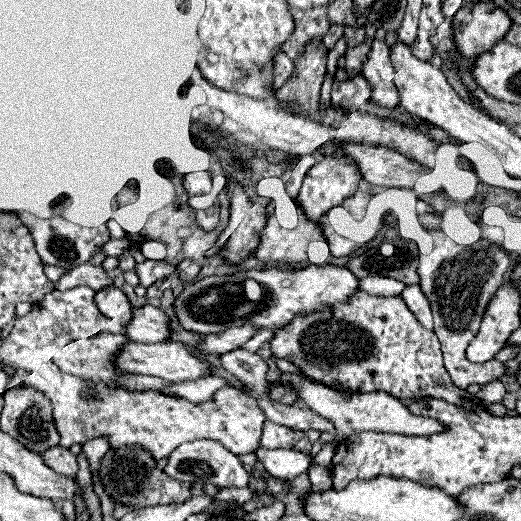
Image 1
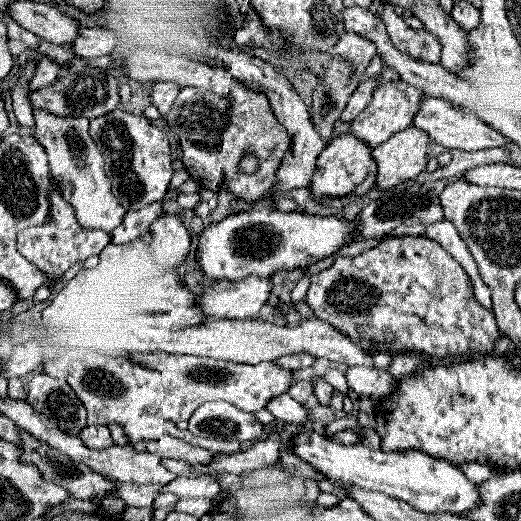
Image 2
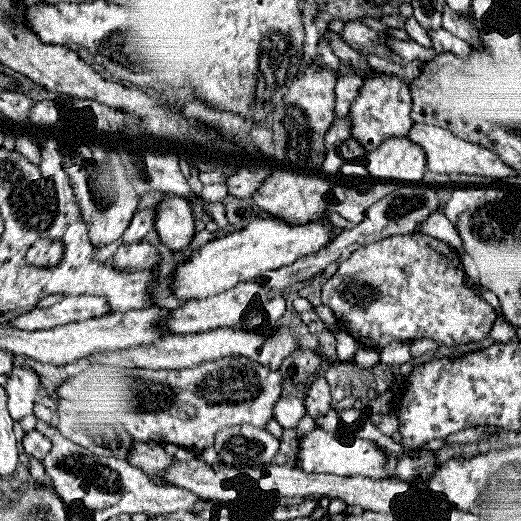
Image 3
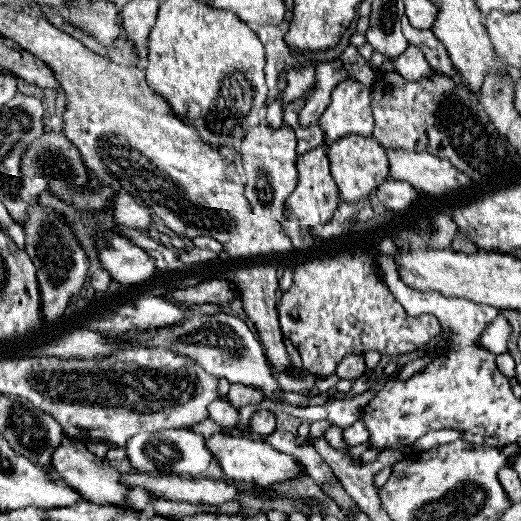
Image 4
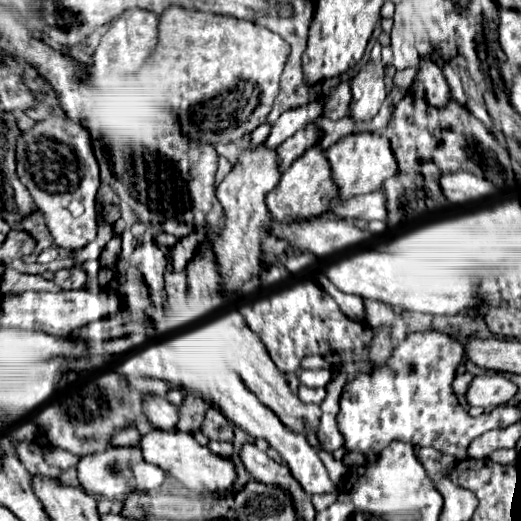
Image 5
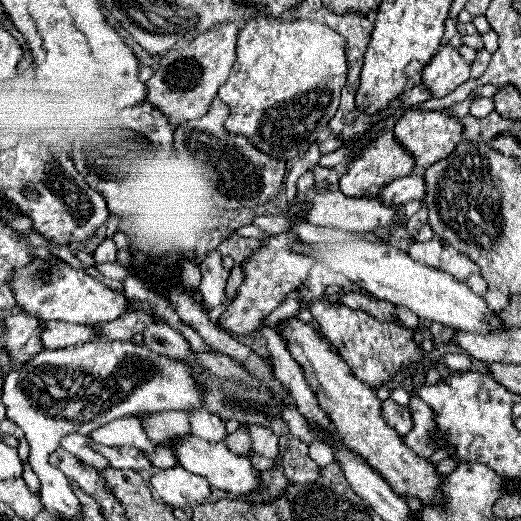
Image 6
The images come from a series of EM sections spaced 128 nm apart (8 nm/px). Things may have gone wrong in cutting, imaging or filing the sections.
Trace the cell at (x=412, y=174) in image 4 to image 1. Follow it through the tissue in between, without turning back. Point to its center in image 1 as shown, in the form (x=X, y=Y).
(x=383, y=165)

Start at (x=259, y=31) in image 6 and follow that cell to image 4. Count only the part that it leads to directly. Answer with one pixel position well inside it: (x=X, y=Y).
(x=211, y=70)

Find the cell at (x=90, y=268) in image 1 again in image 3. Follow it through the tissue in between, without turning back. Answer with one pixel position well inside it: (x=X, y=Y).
(x=142, y=224)

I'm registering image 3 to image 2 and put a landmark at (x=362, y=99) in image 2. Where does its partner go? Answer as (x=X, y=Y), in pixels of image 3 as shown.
(x=337, y=115)

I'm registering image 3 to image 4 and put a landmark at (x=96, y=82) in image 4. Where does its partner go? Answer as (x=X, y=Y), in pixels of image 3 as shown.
(x=130, y=106)

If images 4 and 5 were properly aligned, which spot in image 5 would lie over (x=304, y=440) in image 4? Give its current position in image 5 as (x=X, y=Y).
(x=267, y=448)

